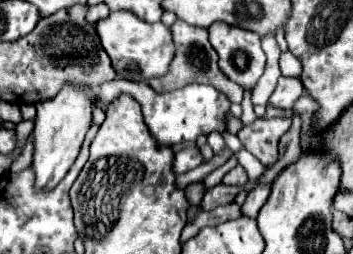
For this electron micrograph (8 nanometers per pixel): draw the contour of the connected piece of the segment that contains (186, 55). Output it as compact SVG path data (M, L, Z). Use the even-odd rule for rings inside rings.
M178 20L174 26L172 26L172 36L174 36L174 42L178 46L178 54L174 56L174 62L170 64L170 72L162 78L154 78L150 80L148 84L158 90L158 92L170 92L170 90L176 90L176 88L182 88L186 84L192 84L192 82L198 82L198 84L212 84L216 90L224 92L230 102L242 102L242 86L238 86L236 82L230 82L230 78L226 78L226 74L222 74L222 70L218 68L218 54L216 50L212 48L212 44L208 42L208 30L206 28L196 28L188 22L182 22Z

